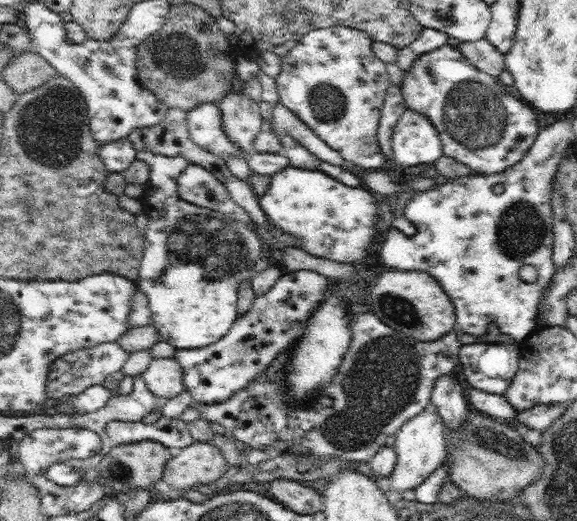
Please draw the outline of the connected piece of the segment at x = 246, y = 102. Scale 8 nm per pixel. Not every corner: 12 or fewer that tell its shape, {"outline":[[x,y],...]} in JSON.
{"outline":[[229,91],[218,103],[225,134],[250,154],[266,127],[259,102]]}

